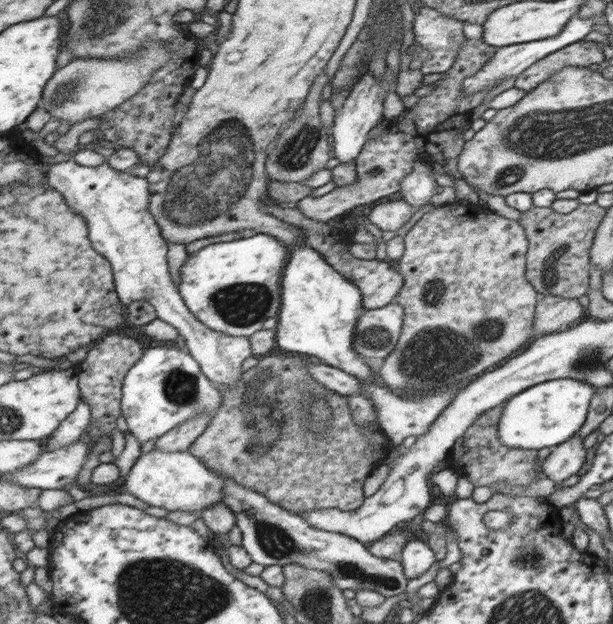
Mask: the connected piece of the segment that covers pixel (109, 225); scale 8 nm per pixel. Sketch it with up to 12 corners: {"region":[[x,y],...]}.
{"region":[[105,159],[47,166],[121,303],[148,301],[219,389],[247,337],[207,329],[167,273],[149,182]]}

